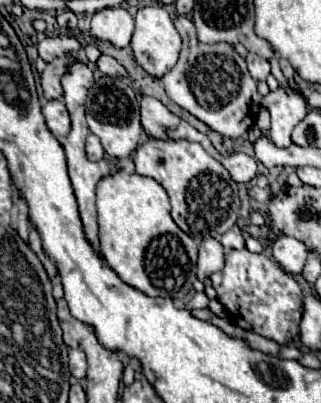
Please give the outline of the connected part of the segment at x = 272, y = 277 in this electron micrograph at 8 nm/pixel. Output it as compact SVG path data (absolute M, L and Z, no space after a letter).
M247 248L229 250L225 254L225 268L211 274L217 300L225 306L229 316L233 316L237 326L249 328L251 332L287 346L299 334L299 324L303 318L303 292L291 274L281 270L281 266L267 258L265 254L253 254Z

